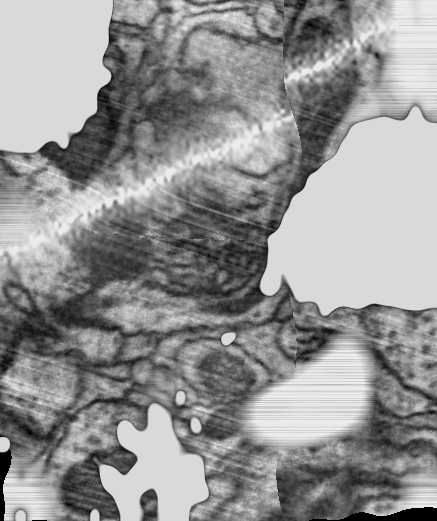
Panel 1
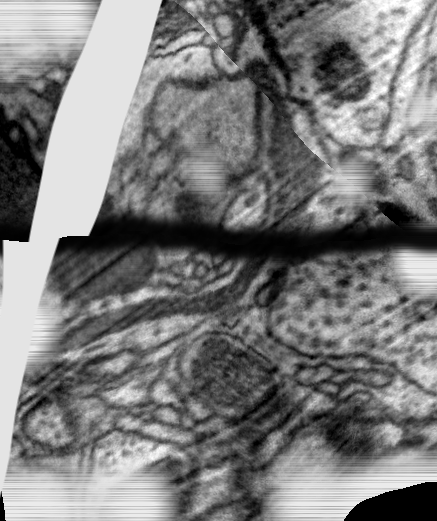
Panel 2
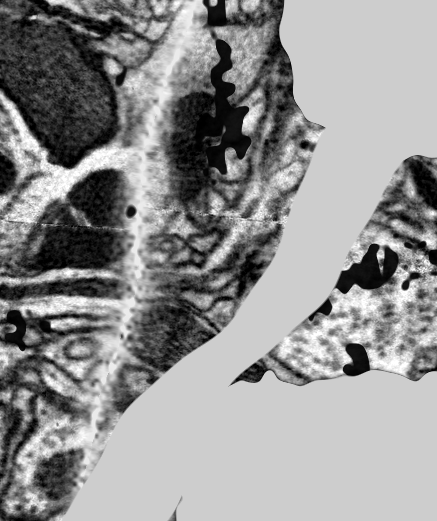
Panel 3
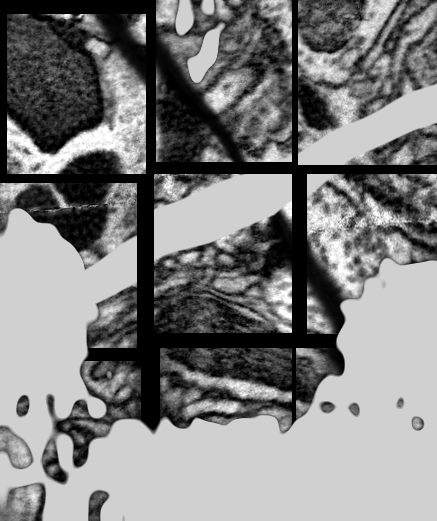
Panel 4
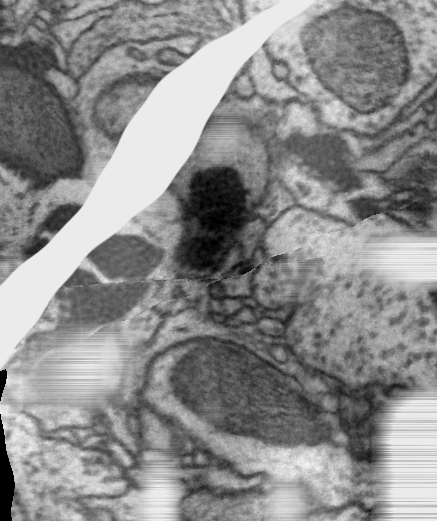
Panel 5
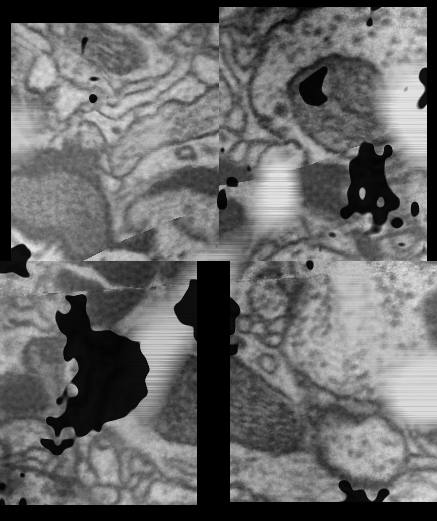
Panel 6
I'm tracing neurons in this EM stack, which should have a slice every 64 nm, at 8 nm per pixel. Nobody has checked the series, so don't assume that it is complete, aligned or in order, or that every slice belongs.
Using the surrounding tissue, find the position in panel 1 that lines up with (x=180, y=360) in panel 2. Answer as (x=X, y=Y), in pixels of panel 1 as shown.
(x=168, y=353)

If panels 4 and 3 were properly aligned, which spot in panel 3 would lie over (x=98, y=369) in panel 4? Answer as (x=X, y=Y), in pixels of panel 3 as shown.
(x=71, y=347)

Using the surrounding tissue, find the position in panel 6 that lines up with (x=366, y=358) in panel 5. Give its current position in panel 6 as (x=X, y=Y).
(x=364, y=379)

